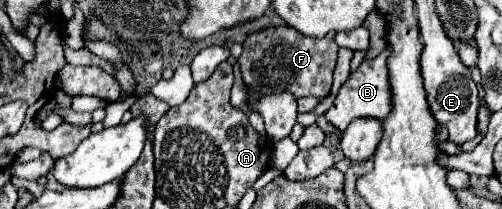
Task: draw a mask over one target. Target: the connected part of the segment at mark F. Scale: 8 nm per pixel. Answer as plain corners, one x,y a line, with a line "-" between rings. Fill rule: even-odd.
271,26
261,32
251,34
243,42
243,54
239,56
243,82
255,92
281,92
289,90
297,98
315,96
325,98
331,90
333,68
337,60
335,34
329,32
323,38
311,38
301,32
295,32
291,26

